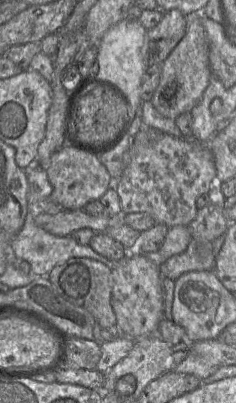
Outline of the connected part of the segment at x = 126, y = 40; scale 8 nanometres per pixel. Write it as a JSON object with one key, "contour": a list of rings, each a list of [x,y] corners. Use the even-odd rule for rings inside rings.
{"contour":[[[123,19],[105,32],[98,45],[99,72],[97,77],[102,81],[112,83],[126,96],[130,117],[134,116],[138,106],[143,107],[140,89],[143,75],[148,68],[143,58],[146,33],[147,30],[139,21]]]}

